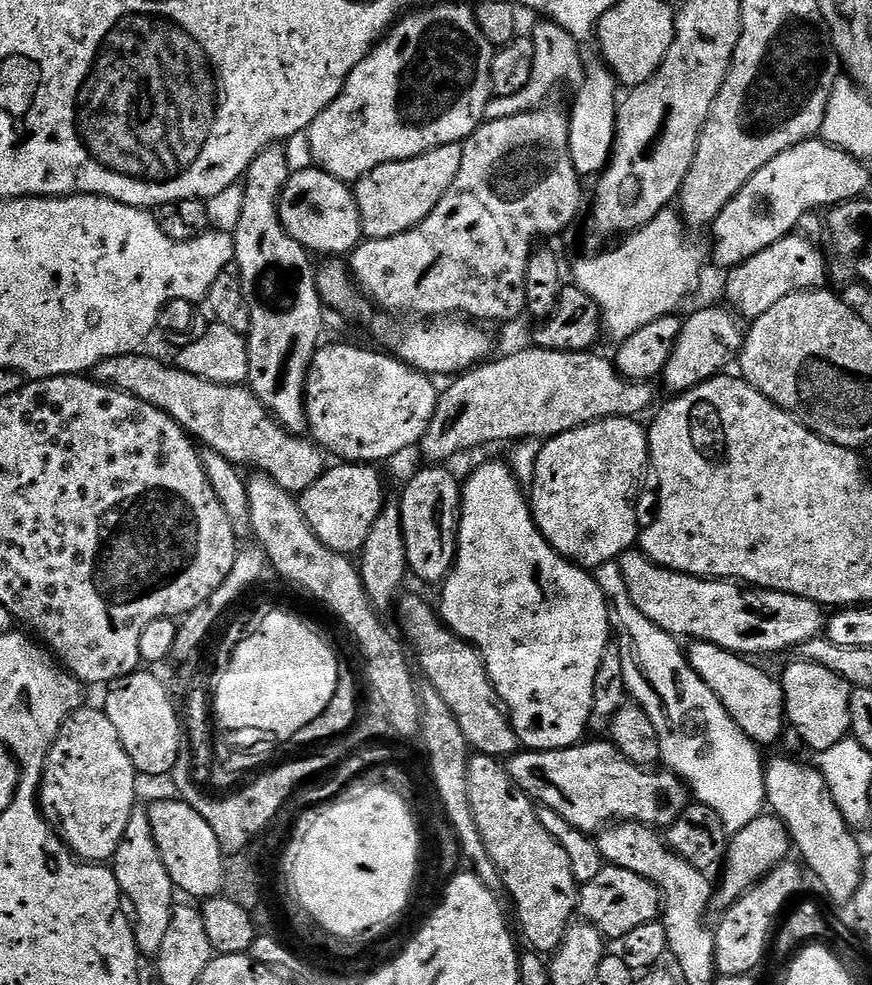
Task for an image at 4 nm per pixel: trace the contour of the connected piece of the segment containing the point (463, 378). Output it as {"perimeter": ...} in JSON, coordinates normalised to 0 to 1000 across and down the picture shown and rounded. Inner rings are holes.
{"perimeter":[[[607,351],[607,353],[599,354],[597,357],[587,357],[584,361],[576,362],[575,365],[564,363],[554,370],[538,374],[536,378],[526,379],[526,381],[515,389],[519,390],[516,391],[510,398],[508,395],[508,397],[503,399],[498,422],[493,424],[493,432],[489,432],[489,441],[482,446],[479,459],[483,459],[483,461],[491,466],[487,468],[505,473],[514,469],[509,467],[521,466],[526,459],[537,459],[540,455],[550,455],[554,451],[569,451],[572,447],[587,447],[586,449],[623,449],[625,447],[632,447],[634,443],[639,443],[640,441],[649,441],[659,435],[680,430],[682,426],[737,423],[737,418],[747,412],[748,405],[752,402],[751,396],[748,395],[749,391],[732,386],[719,386],[719,384],[708,376],[705,369],[703,369],[698,362],[696,365],[693,361],[682,361],[683,359],[685,358],[679,355],[672,357],[641,357],[640,355],[626,355],[625,353]]]}

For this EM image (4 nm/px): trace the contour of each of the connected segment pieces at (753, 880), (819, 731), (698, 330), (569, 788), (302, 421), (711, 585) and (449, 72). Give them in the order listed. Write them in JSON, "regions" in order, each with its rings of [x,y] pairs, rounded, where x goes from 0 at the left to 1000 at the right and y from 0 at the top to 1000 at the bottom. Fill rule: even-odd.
{"regions":[[[[873,826],[869,830],[865,830],[865,835],[860,835],[860,839],[856,839],[850,845],[843,846],[843,848],[841,848],[835,854],[835,865],[830,868],[830,872],[828,874],[828,882],[830,881],[830,886],[828,886],[826,889],[826,897],[823,893],[823,901],[817,907],[815,921],[818,923],[822,922],[822,924],[836,922],[838,918],[841,918],[841,916],[844,915],[846,912],[851,912],[852,910],[854,910],[854,908],[857,908],[857,906],[862,903],[864,899],[866,899],[867,896],[873,893],[873,891],[875,891],[876,889],[882,889],[882,887],[886,885],[893,877],[900,876],[900,874],[905,872],[904,864],[907,866],[909,864],[909,861],[911,858],[907,849],[905,849],[904,847],[904,841],[894,834],[894,831],[891,830],[891,828],[889,828],[888,826]]],[[[914,669],[914,674],[908,674],[900,680],[899,686],[893,687],[894,695],[899,702],[899,726],[903,734],[917,747],[923,756],[931,758],[932,764],[952,761],[961,753],[974,750],[975,747],[975,705],[978,695],[956,684],[947,676],[933,674],[929,670]]],[[[834,312],[803,313],[794,322],[786,324],[776,341],[772,357],[761,372],[759,387],[771,400],[790,398],[811,386],[831,377],[835,369],[843,366],[853,349],[856,329],[850,322]]],[[[679,751],[640,761],[593,761],[581,769],[580,779],[585,790],[616,817],[640,822],[654,839],[675,847],[687,846],[703,835],[728,835],[745,841],[764,843],[788,822],[791,815],[791,801],[774,784],[769,782],[740,782],[722,770],[712,765],[706,756],[693,751]]],[[[313,148],[300,152],[296,156],[296,160],[289,162],[288,169],[284,174],[280,176],[278,180],[278,194],[280,200],[278,201],[278,213],[275,214],[275,220],[273,221],[273,229],[268,237],[268,243],[271,246],[271,262],[268,265],[268,271],[275,278],[275,285],[278,286],[278,298],[282,303],[282,311],[287,315],[287,335],[282,338],[282,344],[284,346],[284,362],[287,363],[287,372],[284,373],[284,384],[282,387],[283,393],[288,394],[289,399],[294,401],[305,413],[308,418],[321,431],[328,436],[329,439],[337,439],[341,441],[347,440],[353,432],[353,421],[349,415],[349,397],[351,396],[351,388],[353,387],[353,377],[358,371],[358,364],[362,358],[364,353],[368,352],[369,344],[367,340],[372,337],[372,317],[374,318],[374,310],[370,305],[367,304],[367,295],[362,289],[362,277],[365,275],[364,269],[358,269],[359,261],[356,259],[353,253],[347,252],[337,242],[333,242],[333,238],[323,229],[321,224],[321,208],[319,206],[321,202],[321,194],[325,193],[330,180],[333,178],[333,172],[330,169],[330,155],[325,149]]],[[[733,558],[711,563],[713,587],[722,599],[722,611],[764,644],[830,658],[854,668],[872,668],[884,662],[916,659],[937,649],[947,638],[947,621],[929,607],[920,607],[882,597],[864,597],[838,589],[807,589],[771,581],[751,573]]],[[[500,4],[497,8],[487,6],[460,15],[459,19],[442,32],[439,41],[422,54],[422,58],[415,63],[411,63],[411,67],[406,67],[406,71],[401,75],[401,79],[397,79],[388,99],[383,99],[383,104],[378,104],[378,108],[374,108],[374,112],[369,112],[369,116],[365,116],[365,120],[360,120],[360,124],[354,128],[352,136],[359,168],[383,181],[396,185],[407,185],[415,182],[424,173],[429,173],[443,164],[469,162],[476,158],[483,158],[485,154],[492,154],[502,148],[513,146],[531,147],[532,143],[538,142],[550,131],[552,126],[556,125],[557,108],[565,98],[564,84],[562,83],[562,67],[565,56],[564,44],[557,39],[557,35],[553,35],[553,30],[548,30],[546,13],[540,7],[536,8],[532,4]]]]}

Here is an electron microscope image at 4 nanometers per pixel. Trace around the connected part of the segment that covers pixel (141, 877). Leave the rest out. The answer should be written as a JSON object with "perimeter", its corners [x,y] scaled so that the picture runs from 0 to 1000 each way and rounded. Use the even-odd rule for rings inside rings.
{"perimeter":[[[154,822],[149,826],[149,832],[144,835],[144,843],[140,847],[140,853],[134,857],[126,880],[133,889],[141,913],[154,931],[156,962],[161,965],[162,972],[178,973],[186,964],[186,955],[190,952],[192,941],[195,940],[200,921],[200,898],[186,875],[186,867],[177,855],[169,823]]]}

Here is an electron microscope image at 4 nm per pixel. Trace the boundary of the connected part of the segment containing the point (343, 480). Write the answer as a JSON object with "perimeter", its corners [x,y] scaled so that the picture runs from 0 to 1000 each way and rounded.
{"perimeter":[[[390,469],[386,475],[377,474],[350,499],[343,501],[344,517],[356,530],[356,538],[378,558],[403,565],[416,557],[420,545],[424,542],[433,522],[443,511],[440,487],[436,484],[435,474],[412,469]]]}

